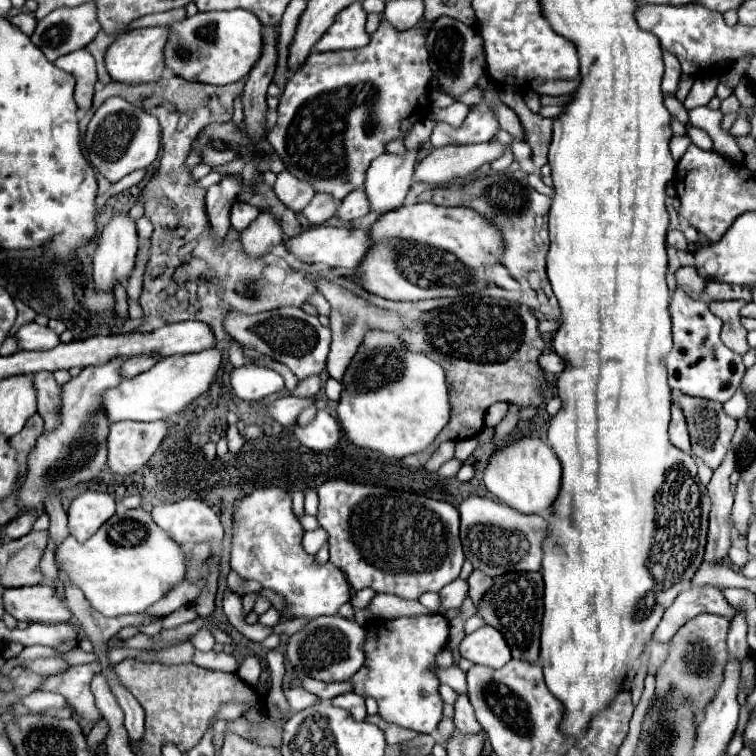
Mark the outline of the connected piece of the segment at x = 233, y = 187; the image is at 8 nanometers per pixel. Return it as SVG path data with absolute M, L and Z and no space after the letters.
M234 175L224 177L220 183L212 185L206 193L206 209L210 225L218 239L224 239L224 235L230 229L230 207L240 191L242 191L242 179L240 175Z

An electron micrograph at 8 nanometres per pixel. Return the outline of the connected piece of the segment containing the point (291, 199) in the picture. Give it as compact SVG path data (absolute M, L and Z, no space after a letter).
M288 171L278 173L278 179L274 183L274 193L286 207L290 207L296 213L302 211L314 197L314 189L306 181L296 179Z

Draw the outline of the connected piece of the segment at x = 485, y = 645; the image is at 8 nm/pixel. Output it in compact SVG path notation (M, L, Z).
M484 625L482 629L470 633L460 643L460 655L472 663L486 667L504 667L512 657L508 651L508 643L498 629Z

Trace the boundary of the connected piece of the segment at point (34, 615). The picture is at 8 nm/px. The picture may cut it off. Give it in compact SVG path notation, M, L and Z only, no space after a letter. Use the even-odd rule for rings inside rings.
M28 585L4 591L4 609L18 621L66 623L72 619L62 597L50 585ZM48 619L48 621L40 621Z

